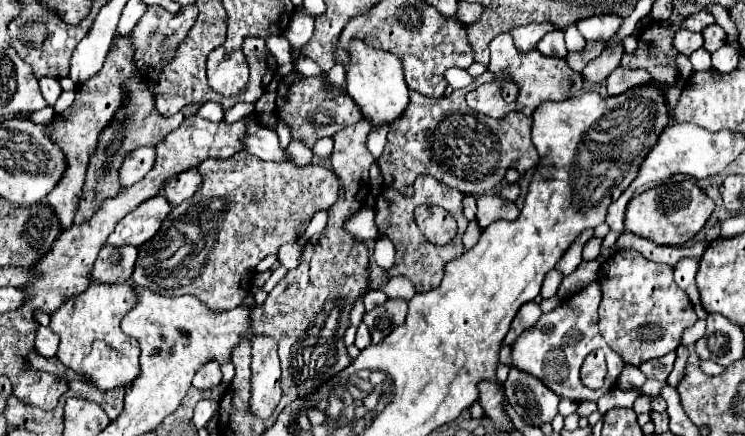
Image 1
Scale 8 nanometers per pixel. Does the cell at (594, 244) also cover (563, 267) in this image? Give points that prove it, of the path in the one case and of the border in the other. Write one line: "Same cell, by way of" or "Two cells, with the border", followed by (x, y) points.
Two cells, with the border (583, 262), (582, 252), (584, 246), (592, 237)

